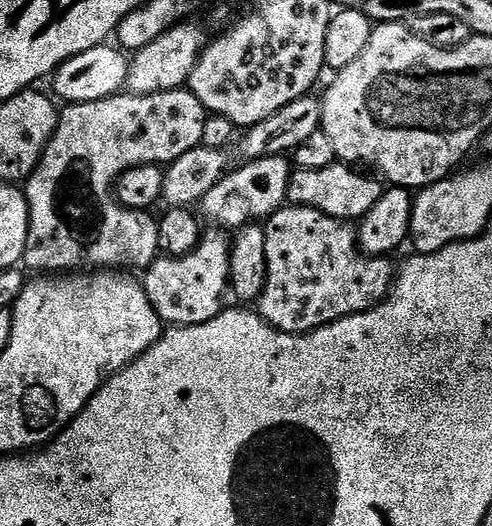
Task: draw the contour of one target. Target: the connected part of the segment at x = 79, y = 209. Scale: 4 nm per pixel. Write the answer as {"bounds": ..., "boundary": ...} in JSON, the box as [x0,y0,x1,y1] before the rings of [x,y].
{"bounds":[21,89,208,273],"boundary":[[[189,89],[177,91],[166,91],[165,93],[153,93],[152,95],[133,95],[120,93],[111,95],[108,99],[101,101],[89,101],[88,103],[72,103],[64,106],[59,113],[59,124],[48,141],[35,171],[25,181],[25,194],[27,197],[27,208],[29,209],[29,233],[27,234],[27,248],[21,260],[22,266],[31,273],[71,273],[76,269],[135,269],[140,267],[146,269],[155,262],[160,254],[159,250],[159,225],[154,214],[146,211],[134,211],[128,207],[122,207],[119,200],[115,198],[115,180],[124,175],[129,169],[141,166],[142,163],[158,163],[170,165],[177,157],[189,153],[194,147],[203,142],[203,130],[208,116],[207,110],[197,101],[197,97]]]}

